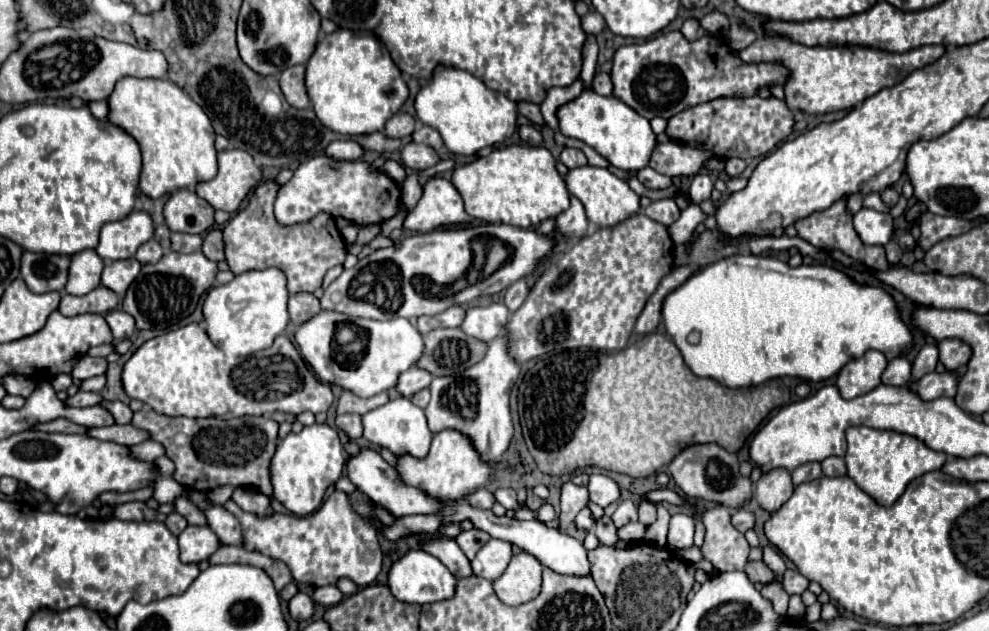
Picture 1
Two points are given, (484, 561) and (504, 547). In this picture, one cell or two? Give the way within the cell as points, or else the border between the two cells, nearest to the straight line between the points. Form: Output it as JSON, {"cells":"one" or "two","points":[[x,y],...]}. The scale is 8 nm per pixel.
{"cells":"one","points":[[493,558]]}

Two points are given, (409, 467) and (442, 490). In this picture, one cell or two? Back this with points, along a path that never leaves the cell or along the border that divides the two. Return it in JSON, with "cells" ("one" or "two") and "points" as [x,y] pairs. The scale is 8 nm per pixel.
{"cells":"one","points":[[445,483]]}

